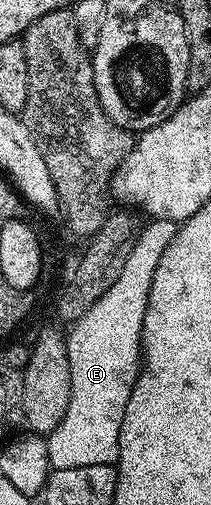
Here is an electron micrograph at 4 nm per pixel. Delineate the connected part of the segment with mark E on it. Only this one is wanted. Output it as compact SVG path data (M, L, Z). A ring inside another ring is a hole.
M153 218L135 235L135 247L125 260L125 269L113 288L70 327L67 339L71 399L61 424L46 435L51 470L81 468L85 464L115 466L119 460L119 433L125 416L125 404L135 387L141 369L143 321L153 272L175 238L176 223Z

